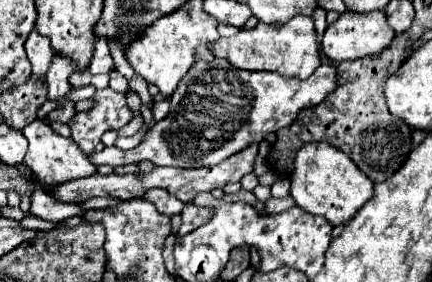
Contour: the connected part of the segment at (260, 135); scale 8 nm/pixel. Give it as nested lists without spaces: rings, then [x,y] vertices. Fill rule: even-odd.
[[[197,59],[185,79],[181,79],[177,91],[173,91],[169,115],[157,121],[135,149],[121,151],[117,147],[105,147],[101,153],[91,155],[91,163],[117,167],[149,161],[153,165],[179,169],[213,167],[237,151],[261,143],[269,133],[293,123],[303,107],[321,103],[335,85],[337,71],[333,65],[321,65],[309,79],[301,81],[277,73],[243,71],[225,63],[225,59],[213,59],[211,63]]]

